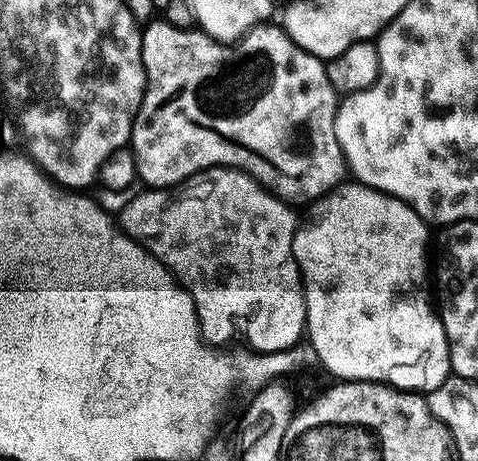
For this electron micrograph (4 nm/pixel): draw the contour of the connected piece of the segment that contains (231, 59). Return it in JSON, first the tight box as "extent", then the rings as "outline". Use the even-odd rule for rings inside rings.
{"extent":[131,21,347,205],"outline":[[[153,21],[141,32],[141,56],[145,66],[145,96],[141,102],[139,113],[133,122],[131,136],[131,150],[137,166],[137,178],[146,188],[160,189],[162,187],[175,187],[190,179],[192,175],[200,175],[215,167],[227,167],[243,171],[250,175],[255,182],[260,183],[265,190],[284,199],[290,205],[308,205],[315,199],[321,198],[335,187],[341,186],[347,175],[345,158],[341,152],[339,141],[335,137],[335,117],[339,96],[337,90],[327,81],[325,63],[307,53],[295,41],[289,39],[289,34],[280,26],[258,25],[241,36],[236,43],[230,45],[219,43],[200,29],[186,29],[176,27],[164,21]]]}

